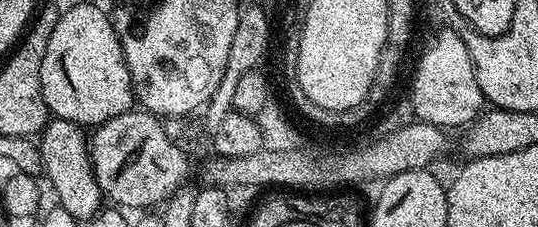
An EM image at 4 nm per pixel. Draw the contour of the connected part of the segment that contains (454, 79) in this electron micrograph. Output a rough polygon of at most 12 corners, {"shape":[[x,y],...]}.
{"shape":[[443,27],[415,65],[416,118],[466,127],[485,105],[469,47]]}

